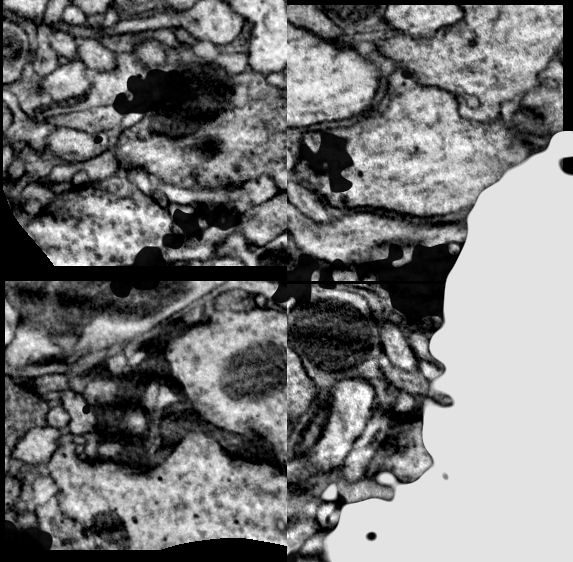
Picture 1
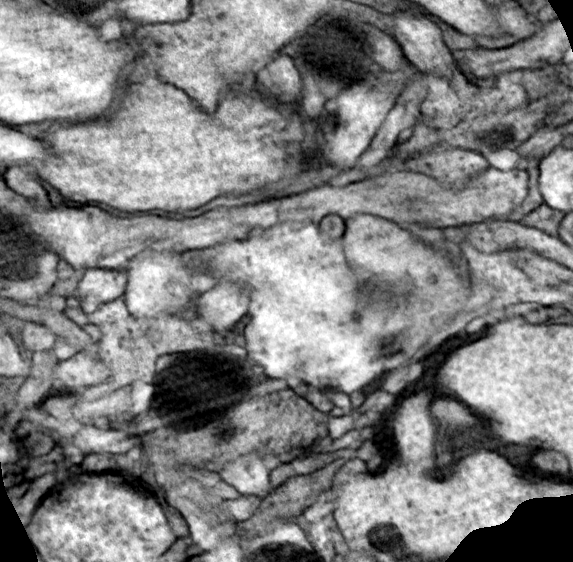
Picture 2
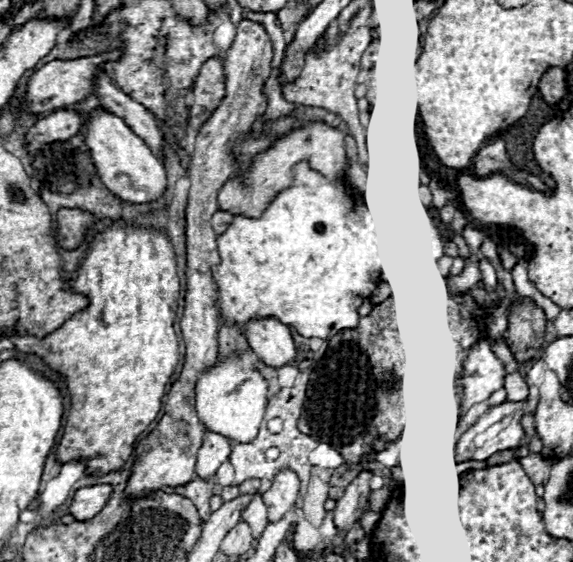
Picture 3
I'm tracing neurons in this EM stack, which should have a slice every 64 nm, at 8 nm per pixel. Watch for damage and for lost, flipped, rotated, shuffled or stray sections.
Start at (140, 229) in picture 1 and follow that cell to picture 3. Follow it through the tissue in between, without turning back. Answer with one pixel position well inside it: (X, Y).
(485, 537)

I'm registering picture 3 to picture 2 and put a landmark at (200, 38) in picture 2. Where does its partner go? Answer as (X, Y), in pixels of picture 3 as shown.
(20, 291)

